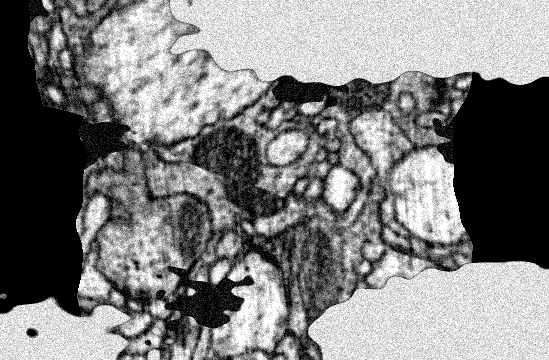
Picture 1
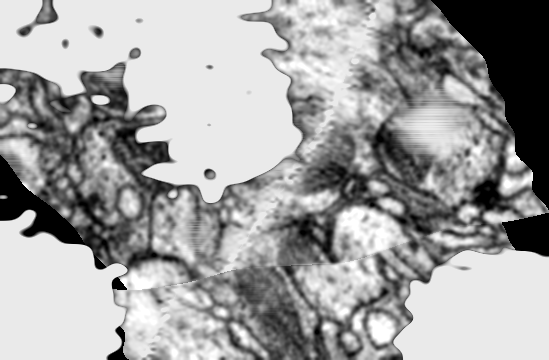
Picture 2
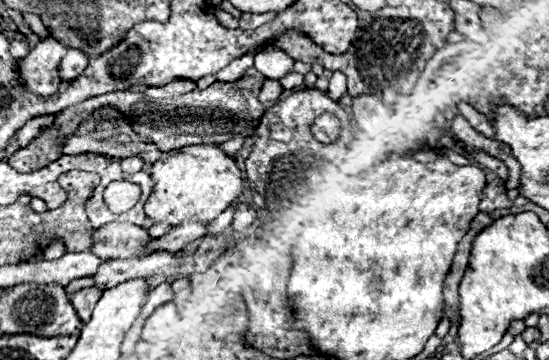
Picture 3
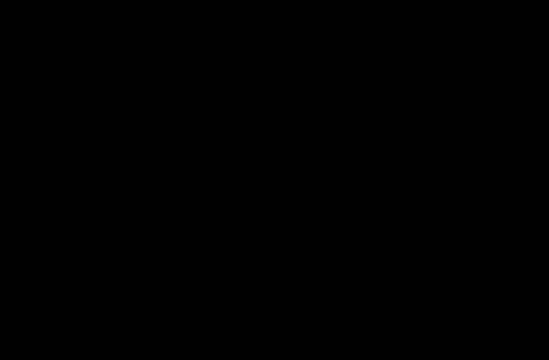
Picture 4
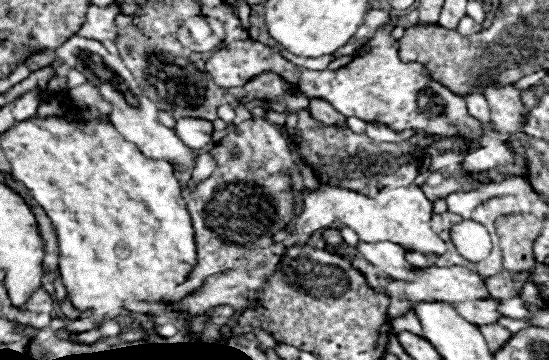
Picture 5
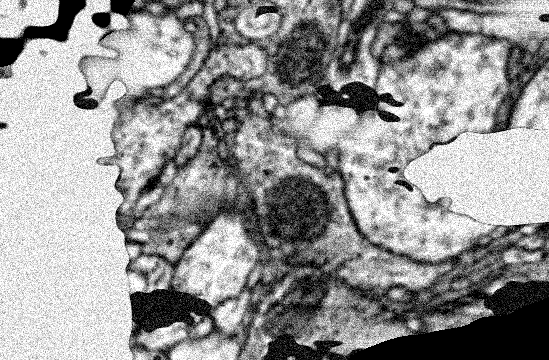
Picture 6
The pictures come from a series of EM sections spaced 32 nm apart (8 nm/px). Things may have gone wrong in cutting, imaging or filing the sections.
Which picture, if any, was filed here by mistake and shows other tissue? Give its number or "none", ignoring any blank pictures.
none

